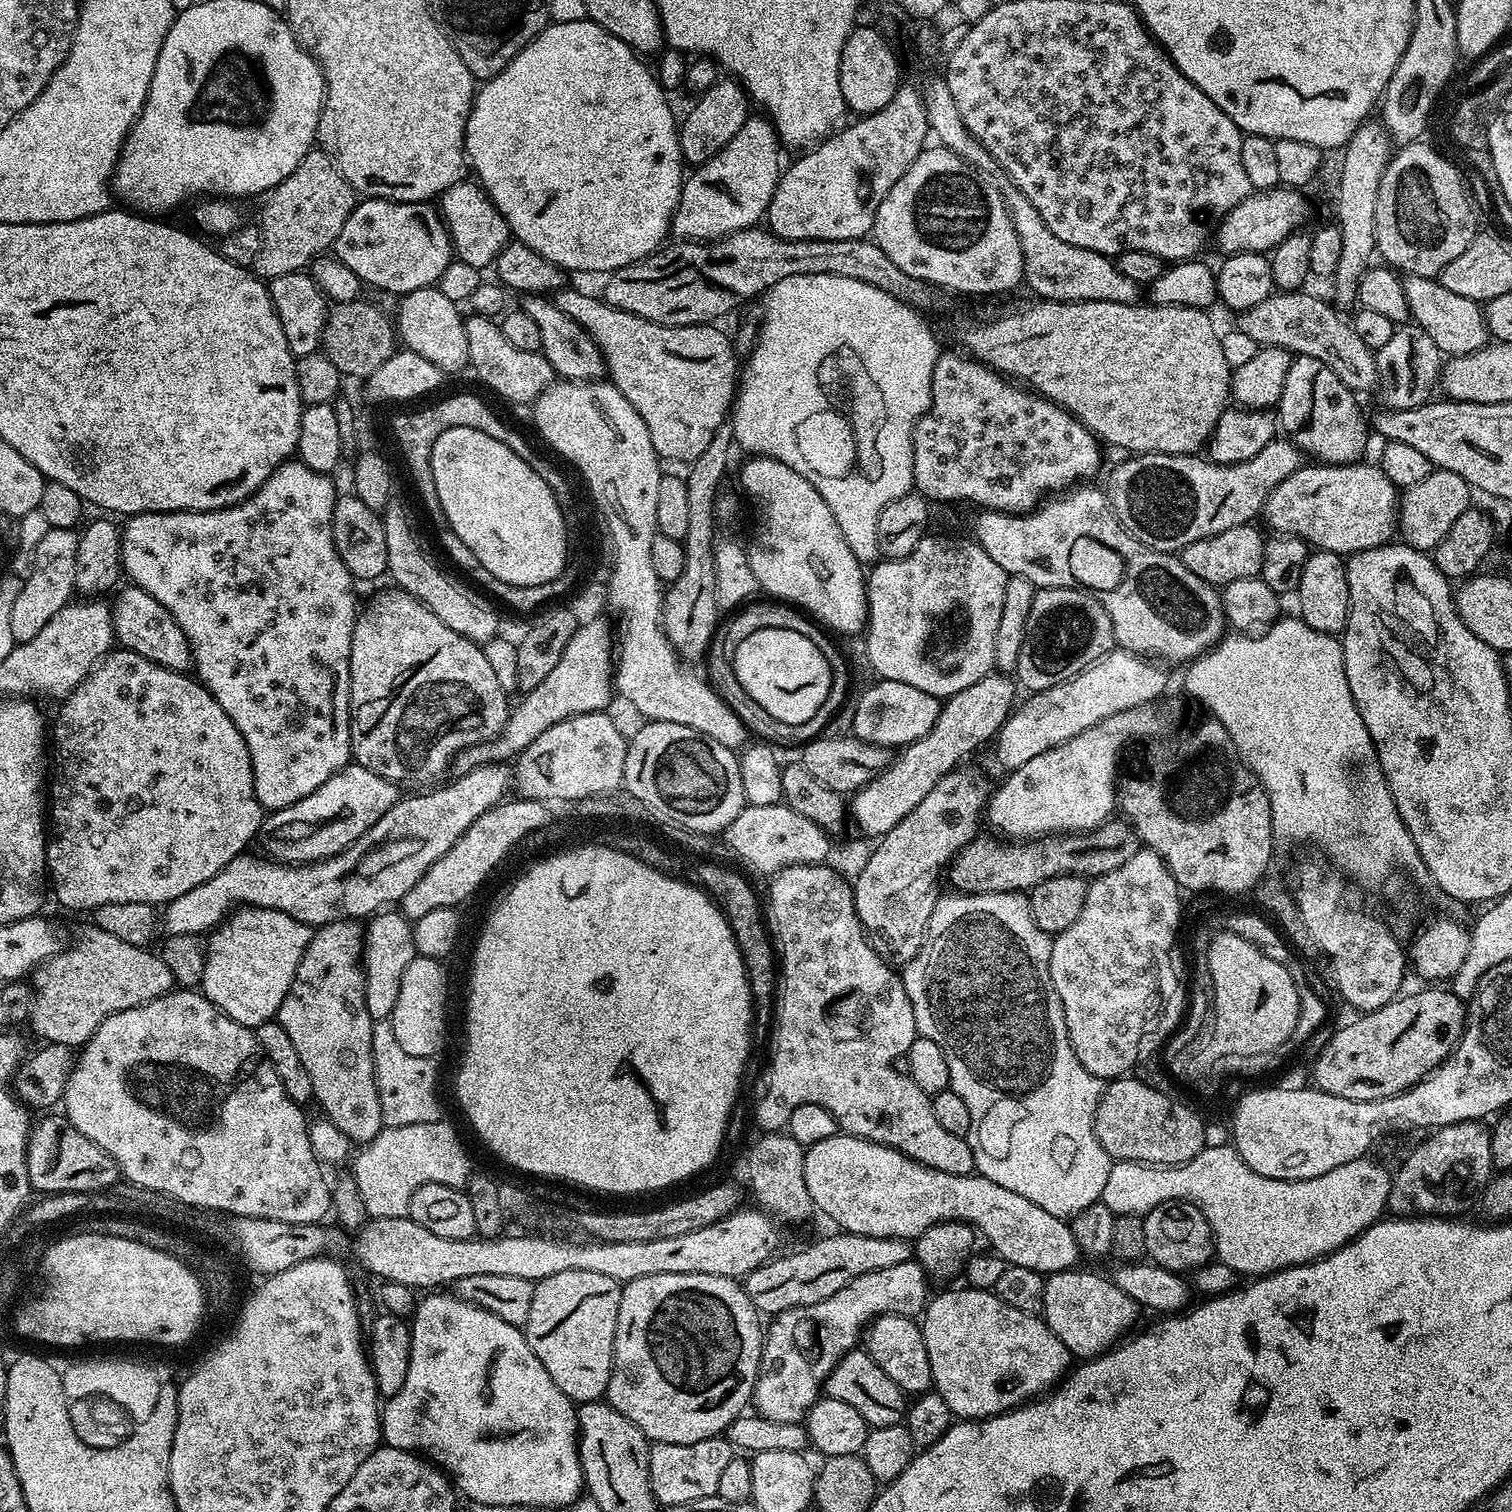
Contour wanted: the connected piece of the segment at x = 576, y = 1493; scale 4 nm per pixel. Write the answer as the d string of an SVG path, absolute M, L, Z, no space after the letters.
M436 1290L425 1300L417 1303L411 1317L412 1349L410 1350L410 1370L406 1374L406 1382L402 1382L402 1390L398 1394L387 1397L382 1408L382 1440L387 1447L397 1448L419 1454L423 1459L433 1463L450 1477L451 1483L458 1489L461 1497L469 1496L476 1506L526 1506L529 1510L536 1508L567 1509L568 1505L581 1499L585 1491L582 1462L580 1461L580 1445L578 1443L578 1425L576 1423L577 1405L554 1386L554 1378L546 1374L546 1366L538 1362L534 1350L526 1342L523 1331L515 1328L510 1322L502 1322L498 1314L490 1314L490 1310L482 1310L470 1302L466 1302L458 1294L447 1296L447 1291Z

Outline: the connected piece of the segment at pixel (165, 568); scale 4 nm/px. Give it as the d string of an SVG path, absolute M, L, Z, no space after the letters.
M293 458L278 465L274 474L270 474L270 478L262 482L259 490L241 504L213 512L139 512L123 521L120 534L120 563L123 575L127 579L129 576L132 579L129 581L135 587L146 590L150 598L158 598L158 602L162 602L162 606L166 606L166 610L174 614L174 622L182 626L182 634L186 634L192 651L195 675L216 699L218 706L226 710L230 722L238 726L246 742L246 750L250 750L250 762L254 770L254 794L266 810L294 806L294 802L306 798L306 794L314 794L314 790L318 790L322 782L334 778L334 774L338 774L352 760L350 646L358 607L356 608L356 596L352 593L354 577L350 570L346 570L346 562L342 562L332 537L332 515L338 495L332 479L331 475L310 470L299 458Z

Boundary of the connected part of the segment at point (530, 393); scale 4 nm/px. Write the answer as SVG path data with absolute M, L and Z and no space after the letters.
M472 314L465 319L464 325L470 368L476 371L477 378L490 391L497 392L502 399L528 406L554 383L554 373L544 353L518 350L518 346L514 346L506 339L506 334L502 334L495 319Z

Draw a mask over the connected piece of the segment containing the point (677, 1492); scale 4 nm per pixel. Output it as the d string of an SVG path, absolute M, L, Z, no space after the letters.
M711 1436L702 1442L689 1444L653 1443L648 1453L650 1462L650 1482L656 1503L660 1506L685 1504L698 1498L710 1498L716 1495L718 1481L734 1454L733 1445L720 1436Z

